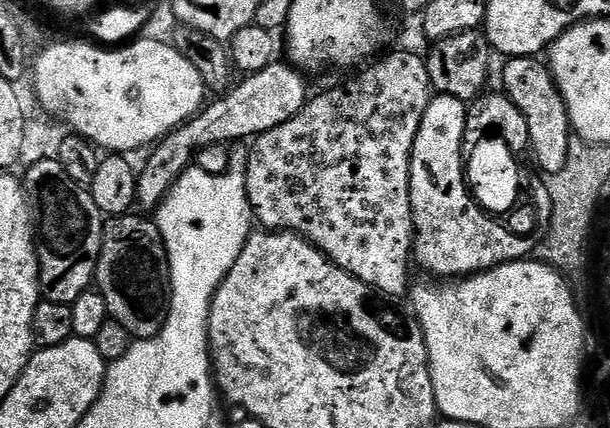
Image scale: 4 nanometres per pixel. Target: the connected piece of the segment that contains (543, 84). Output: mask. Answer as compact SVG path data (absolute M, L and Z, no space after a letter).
M536 57L510 58L504 64L505 71L501 78L505 81L504 93L508 95L515 107L523 114L527 122L531 151L537 157L539 165L545 169L546 175L563 172L563 164L567 164L567 152L571 141L569 113L565 107L563 96L557 90L557 83L544 61Z

